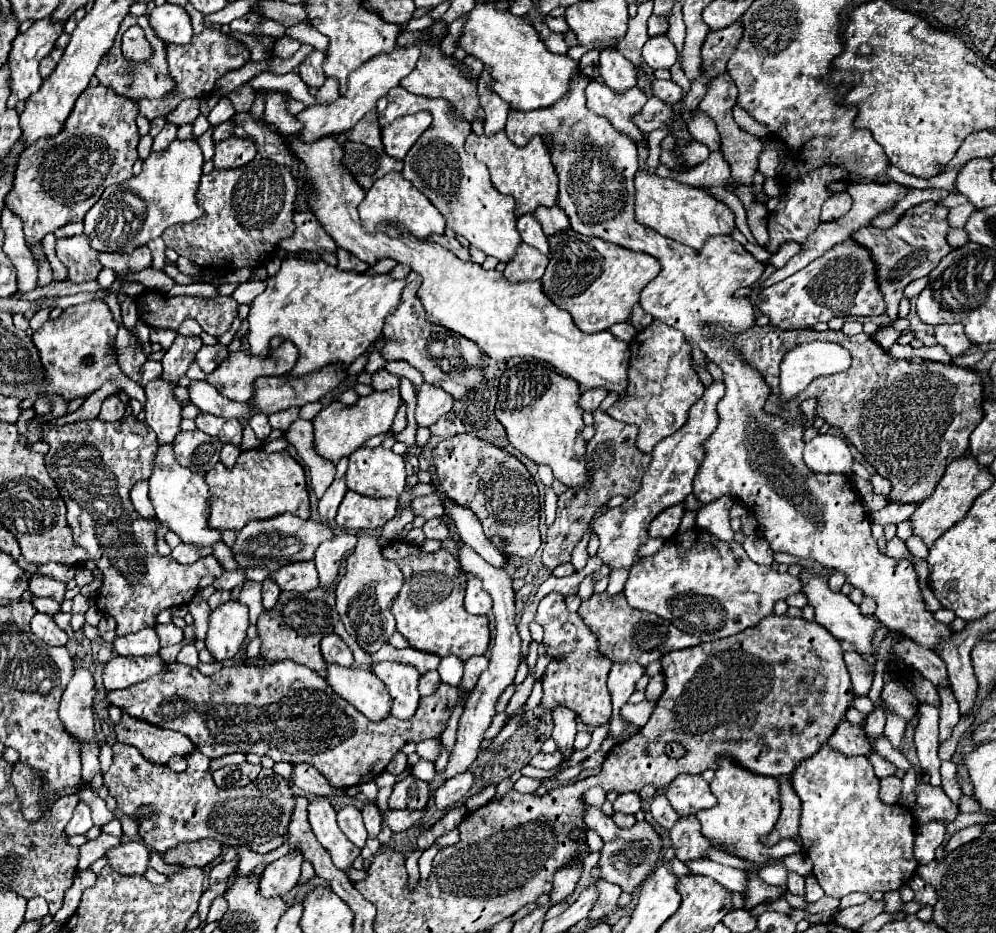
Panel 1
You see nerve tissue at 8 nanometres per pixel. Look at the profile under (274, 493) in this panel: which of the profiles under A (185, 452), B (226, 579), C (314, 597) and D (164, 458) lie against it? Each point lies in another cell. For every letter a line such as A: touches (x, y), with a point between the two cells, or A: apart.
A: touches (212, 467)
B: apart
C: apart
D: touches (209, 505)

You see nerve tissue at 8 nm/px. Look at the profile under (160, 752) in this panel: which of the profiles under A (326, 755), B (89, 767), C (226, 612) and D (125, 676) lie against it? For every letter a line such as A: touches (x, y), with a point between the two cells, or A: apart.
A: touches (161, 727)
B: apart
C: apart
D: apart

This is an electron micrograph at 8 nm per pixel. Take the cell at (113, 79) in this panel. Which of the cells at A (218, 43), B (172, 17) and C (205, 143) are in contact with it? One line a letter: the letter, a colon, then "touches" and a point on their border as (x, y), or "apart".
A: touches (169, 75)
B: touches (155, 31)
C: apart

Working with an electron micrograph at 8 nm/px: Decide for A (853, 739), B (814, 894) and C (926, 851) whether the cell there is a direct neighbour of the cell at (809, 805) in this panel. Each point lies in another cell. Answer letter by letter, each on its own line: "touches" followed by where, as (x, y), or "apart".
A: touches (844, 753)
B: touches (818, 883)
C: touches (914, 845)

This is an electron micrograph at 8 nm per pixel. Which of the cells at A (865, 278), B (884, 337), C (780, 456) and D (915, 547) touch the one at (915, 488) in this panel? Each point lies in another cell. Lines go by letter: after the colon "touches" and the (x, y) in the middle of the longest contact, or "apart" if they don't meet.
A: touches (787, 330)
B: touches (880, 345)
C: touches (760, 376)
D: apart

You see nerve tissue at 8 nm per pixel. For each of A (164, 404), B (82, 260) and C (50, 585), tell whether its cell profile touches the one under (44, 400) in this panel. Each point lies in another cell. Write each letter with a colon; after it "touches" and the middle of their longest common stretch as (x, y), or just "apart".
A: touches (145, 394)
B: apart
C: apart

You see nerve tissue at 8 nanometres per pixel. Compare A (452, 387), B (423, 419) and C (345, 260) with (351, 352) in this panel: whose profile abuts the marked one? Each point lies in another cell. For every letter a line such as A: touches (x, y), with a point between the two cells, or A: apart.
A: touches (395, 308)
B: apart
C: touches (350, 270)

